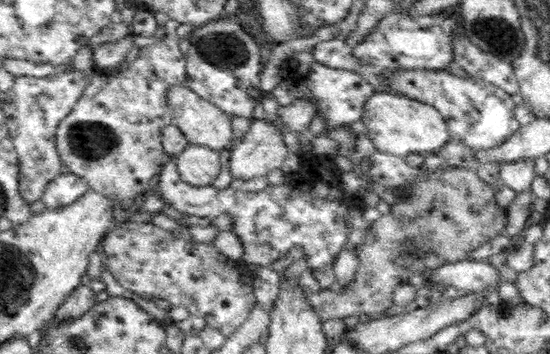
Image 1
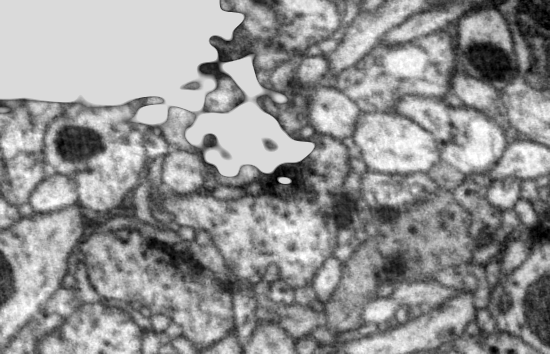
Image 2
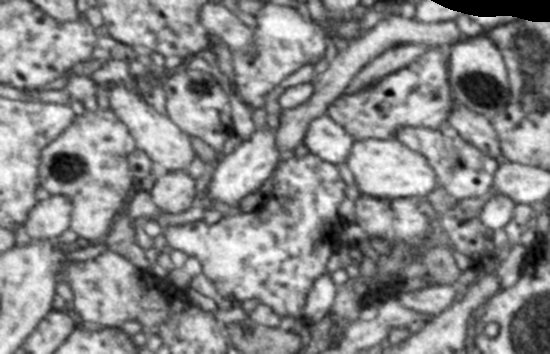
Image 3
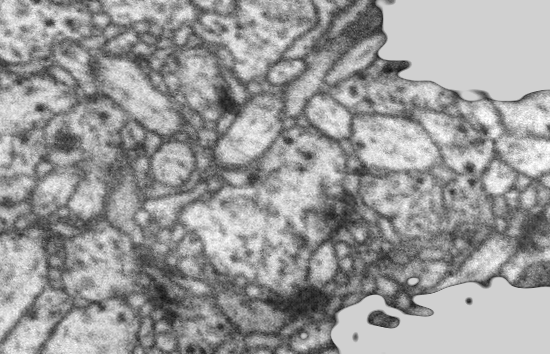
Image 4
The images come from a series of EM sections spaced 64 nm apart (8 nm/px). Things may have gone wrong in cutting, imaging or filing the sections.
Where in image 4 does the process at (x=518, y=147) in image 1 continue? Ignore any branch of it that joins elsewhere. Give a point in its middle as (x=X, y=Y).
(x=532, y=157)

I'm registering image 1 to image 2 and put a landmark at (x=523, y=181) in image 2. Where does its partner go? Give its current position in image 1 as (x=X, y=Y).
(x=539, y=156)

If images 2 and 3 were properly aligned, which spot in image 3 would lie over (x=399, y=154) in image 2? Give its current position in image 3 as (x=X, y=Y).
(x=389, y=179)

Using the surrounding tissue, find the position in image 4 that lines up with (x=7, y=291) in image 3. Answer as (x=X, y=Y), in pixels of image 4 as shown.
(x=5, y=268)

